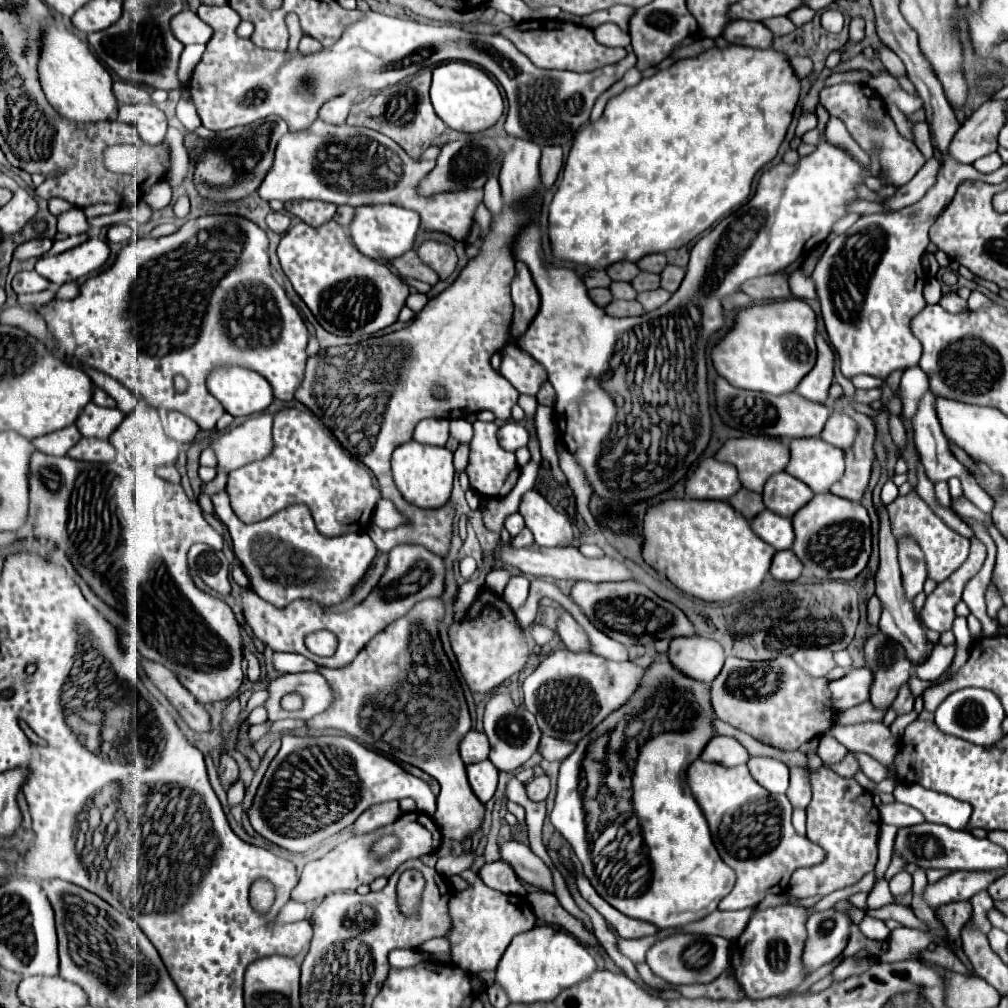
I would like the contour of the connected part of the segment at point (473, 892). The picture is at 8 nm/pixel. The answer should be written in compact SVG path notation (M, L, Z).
M470 869L461 872L460 876L469 882L461 892L455 892L449 902L451 914L451 934L445 938L451 944L453 964L469 974L479 974L483 970L495 970L505 948L511 944L513 936L527 932L535 926L537 918L527 902L527 898L517 894L503 894L483 884L479 874Z

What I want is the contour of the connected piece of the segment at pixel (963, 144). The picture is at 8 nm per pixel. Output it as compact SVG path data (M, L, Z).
M985 100L983 106L963 122L949 146L949 154L957 162L973 164L977 158L997 150L997 134L1007 122L1003 102L1005 100Z

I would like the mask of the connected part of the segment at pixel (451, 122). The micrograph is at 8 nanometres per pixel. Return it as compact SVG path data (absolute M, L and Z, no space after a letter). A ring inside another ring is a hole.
M443 62L433 68L431 104L435 114L453 130L481 132L491 128L503 114L503 98L497 84L477 66L467 62Z

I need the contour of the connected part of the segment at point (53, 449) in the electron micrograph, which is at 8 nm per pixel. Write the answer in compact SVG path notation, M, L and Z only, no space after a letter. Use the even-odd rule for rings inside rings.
M67 426L61 428L57 432L51 432L47 436L39 436L33 440L33 446L43 452L43 454L51 454L51 456L65 456L69 448L73 448L77 442L81 440L81 434L75 426Z

